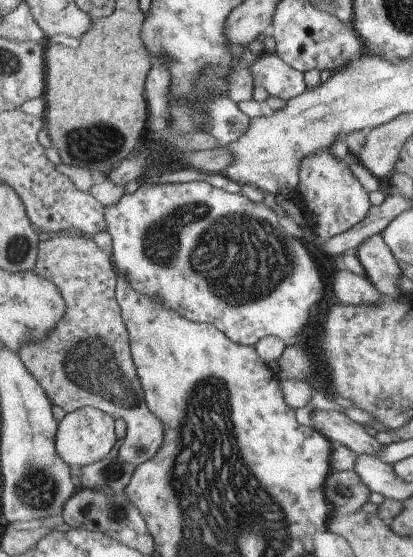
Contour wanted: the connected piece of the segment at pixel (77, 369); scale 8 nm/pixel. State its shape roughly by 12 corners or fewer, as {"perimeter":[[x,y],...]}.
{"perimeter":[[81,235],[43,237],[35,271],[67,313],[24,364],[67,413],[129,427],[119,460],[156,456],[116,302],[116,266]]}

